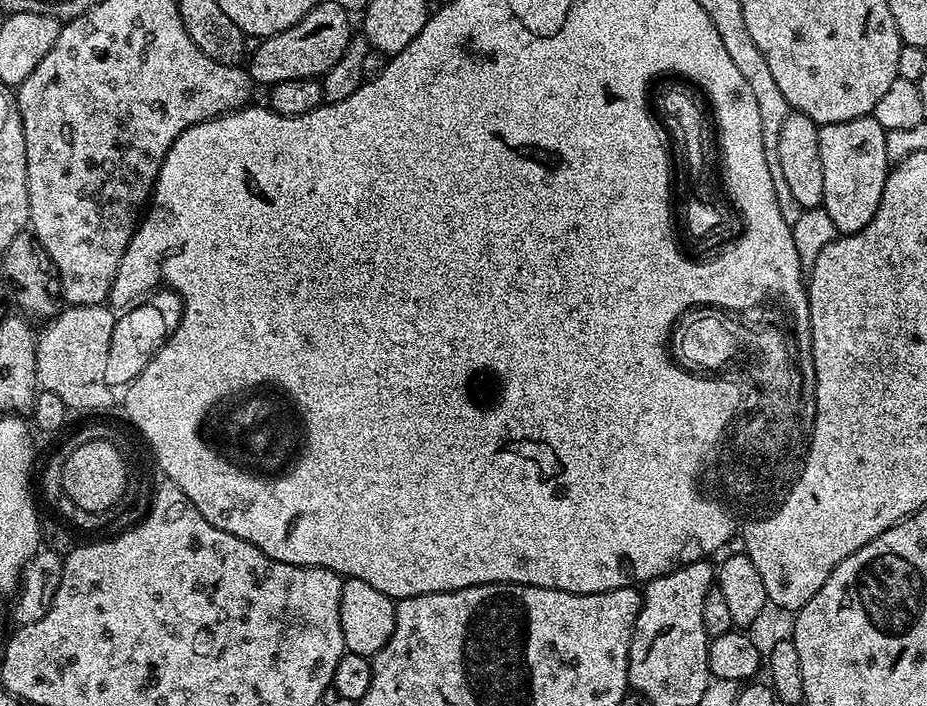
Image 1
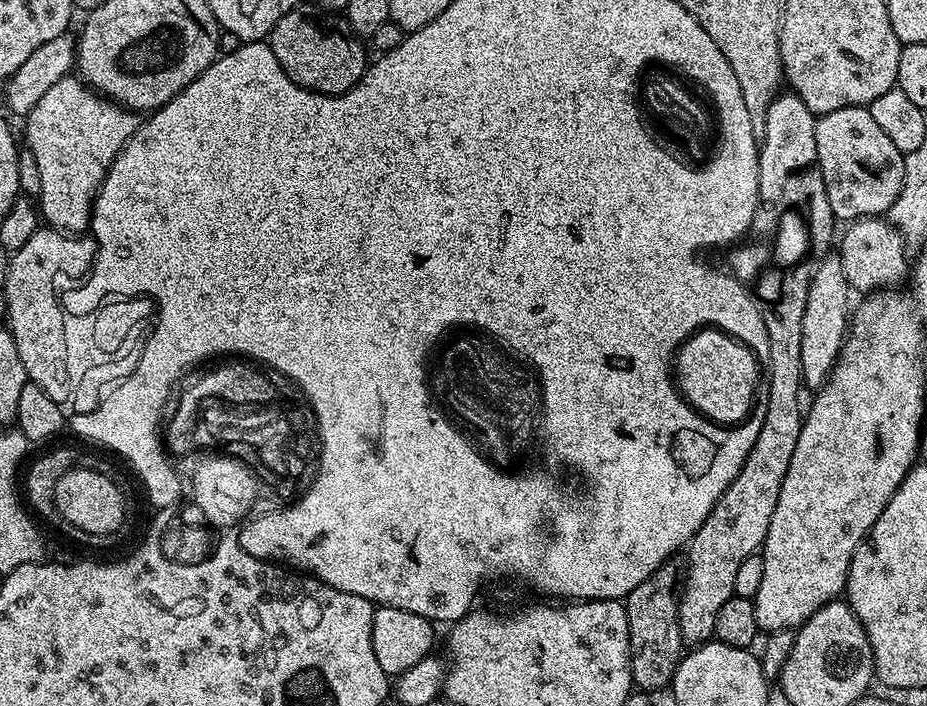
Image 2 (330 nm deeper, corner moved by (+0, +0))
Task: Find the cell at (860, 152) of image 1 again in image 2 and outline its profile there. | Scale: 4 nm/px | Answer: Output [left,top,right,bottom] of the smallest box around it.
[814,106,905,222]

